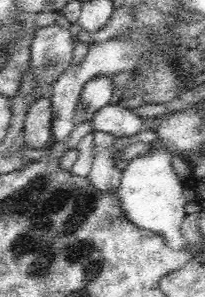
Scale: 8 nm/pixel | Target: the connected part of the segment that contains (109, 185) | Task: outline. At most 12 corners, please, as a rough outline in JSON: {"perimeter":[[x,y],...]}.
{"perimeter":[[93,131],[95,152],[87,178],[116,195],[121,171],[114,162],[117,137]]}

